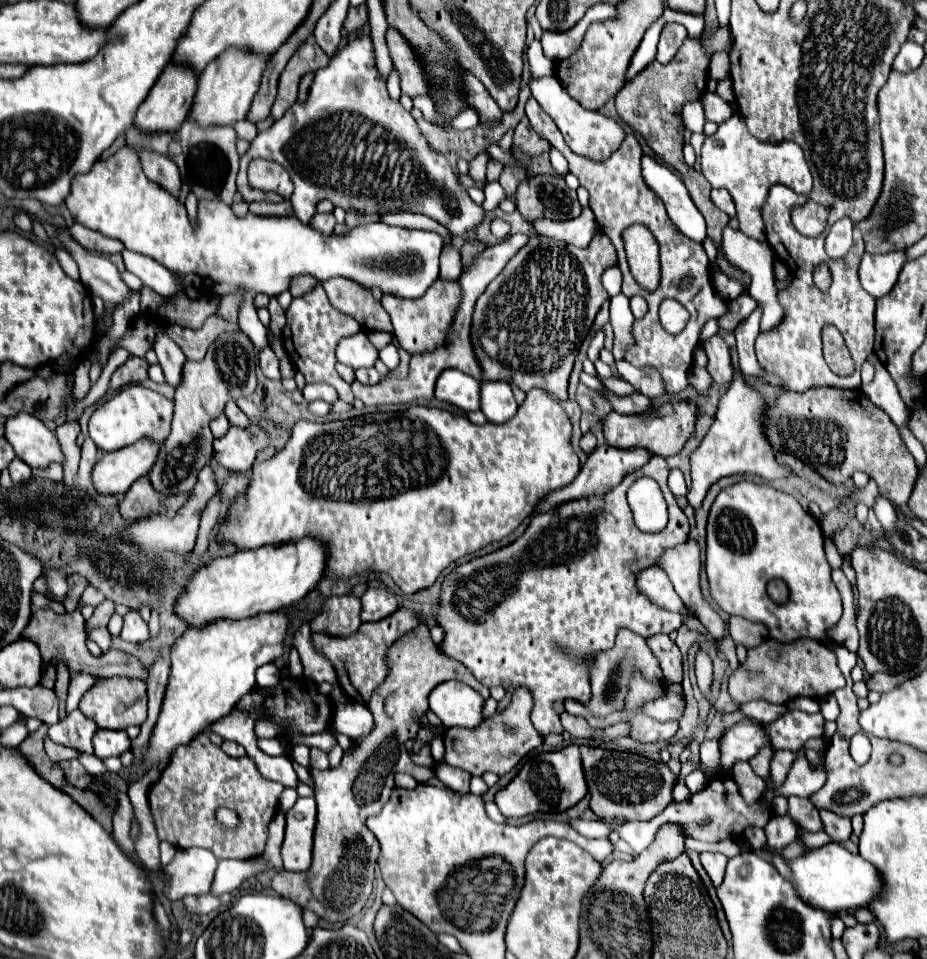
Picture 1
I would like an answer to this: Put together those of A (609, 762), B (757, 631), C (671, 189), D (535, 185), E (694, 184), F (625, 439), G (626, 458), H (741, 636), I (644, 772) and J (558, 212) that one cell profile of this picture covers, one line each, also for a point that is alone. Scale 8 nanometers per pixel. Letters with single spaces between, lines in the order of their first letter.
A I
B H
C
D J
E
F
G

